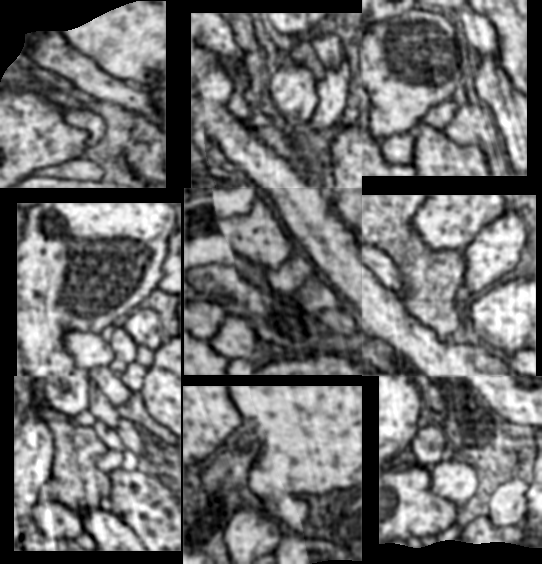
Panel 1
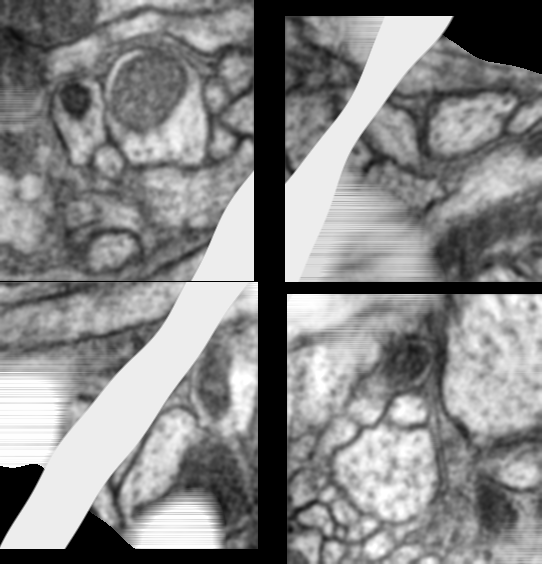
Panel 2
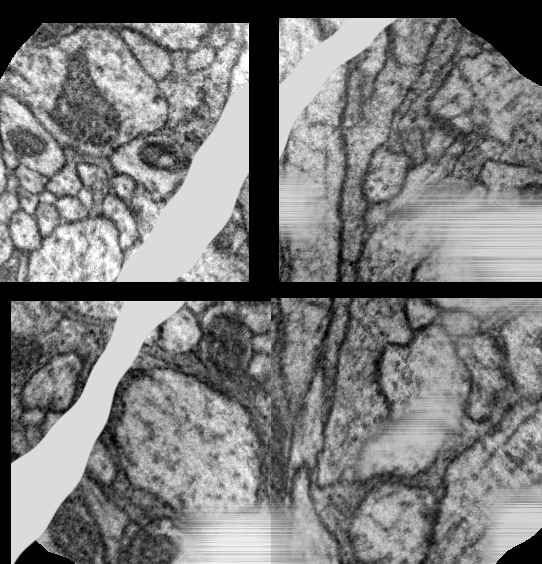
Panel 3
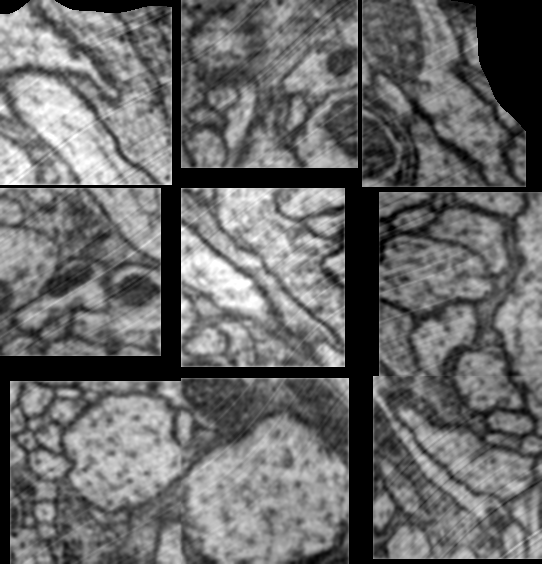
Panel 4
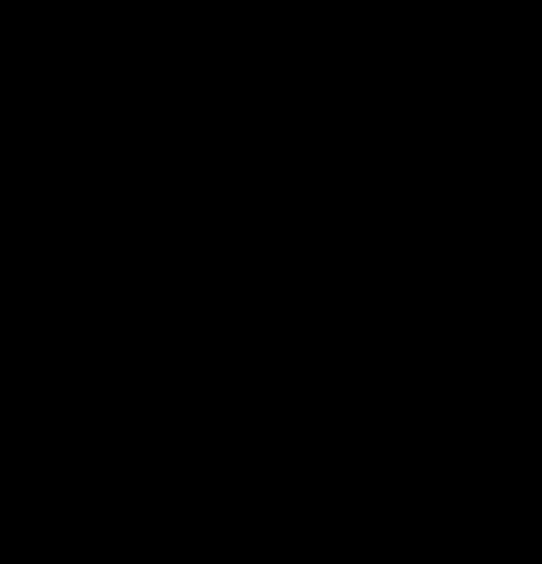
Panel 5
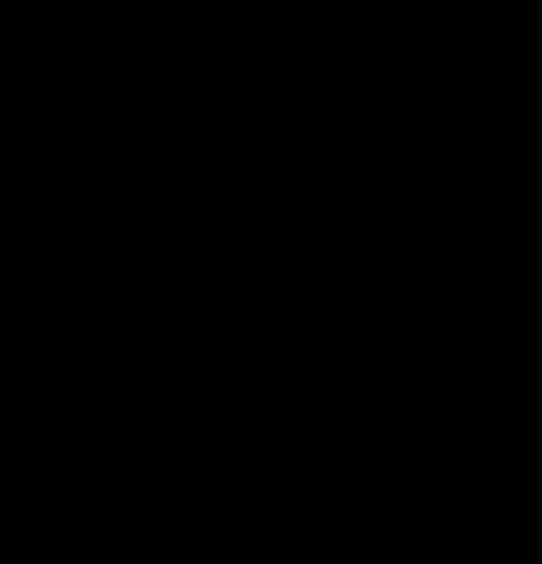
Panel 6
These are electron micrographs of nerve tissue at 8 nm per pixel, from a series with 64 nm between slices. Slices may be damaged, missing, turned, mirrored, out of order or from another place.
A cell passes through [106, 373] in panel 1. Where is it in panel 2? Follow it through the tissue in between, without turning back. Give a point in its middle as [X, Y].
[333, 551]

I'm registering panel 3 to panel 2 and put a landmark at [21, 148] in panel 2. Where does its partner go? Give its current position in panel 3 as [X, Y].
[524, 125]

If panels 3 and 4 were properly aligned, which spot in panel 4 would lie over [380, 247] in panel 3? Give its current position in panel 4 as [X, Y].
[237, 220]

